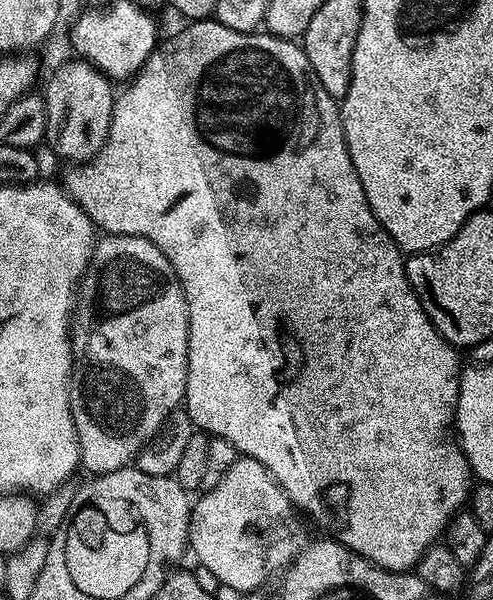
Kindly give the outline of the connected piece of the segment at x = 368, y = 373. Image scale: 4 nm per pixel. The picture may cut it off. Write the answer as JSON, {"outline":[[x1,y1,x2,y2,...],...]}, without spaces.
{"outline":[[217,19,192,21,185,27,187,29,180,30,175,37,170,37,167,41,165,38,161,43,155,45,152,55,148,55,148,59,142,64,142,70,134,74,132,80,125,86,127,89,123,93,121,90,115,96,114,114,108,131,108,139,102,150,92,160,67,168,70,170,66,173,66,181,64,180,66,194,86,212,90,222,99,230,106,229,109,225,118,225,114,226,117,232,148,239,156,247,160,247,160,251,166,256,168,263,172,263,172,267,180,279,180,287,184,291,186,306,188,307,188,379,186,380,184,412,190,417,190,422,194,424,195,430,210,437,228,439,228,443,232,443,232,447,236,447,241,456,251,457,260,463,264,463,264,467,274,476,278,486,288,495,288,499,294,504,294,508,305,514,307,518,310,516,320,528,327,529,330,532,327,534,333,540,348,546,352,552,359,553,364,559,368,559,385,569,391,569,392,571,413,570,420,558,430,550,430,546,445,534,450,520,453,519,455,513,467,504,472,492,470,464,466,456,462,454,462,448,459,447,455,434,452,432,454,412,458,406,459,350,443,339,436,331,436,327,430,322,429,315,424,311,417,295,414,294,410,280,406,278,406,262,402,250,390,238,388,231,384,231,384,227,370,210,370,204,364,195,364,187,360,187,360,175,356,175,356,167,352,167,352,159,348,155,348,147,342,130,339,102,330,97,328,91,324,91,324,87,320,87,320,83,308,63,308,55,302,49,301,44,288,37,276,37,269,31,252,33,232,31,232,27,224,27]]}

